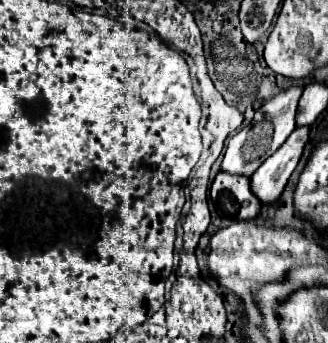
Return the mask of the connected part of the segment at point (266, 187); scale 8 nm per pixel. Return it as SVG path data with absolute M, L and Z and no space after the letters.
M296 126L296 130L288 136L288 142L284 142L284 146L280 146L276 154L266 158L264 166L260 166L256 174L252 174L250 188L260 198L260 202L268 204L280 198L288 178L292 176L302 158L308 136L310 126Z

